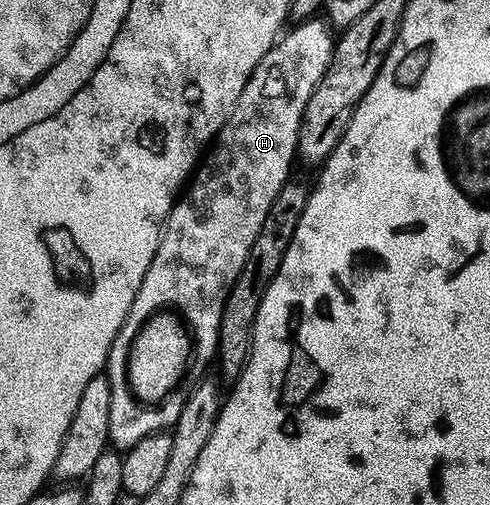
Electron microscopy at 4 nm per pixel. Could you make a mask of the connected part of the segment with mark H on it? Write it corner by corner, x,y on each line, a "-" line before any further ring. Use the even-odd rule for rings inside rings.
309,19
293,24
287,32
277,40
266,55
254,67
246,87
242,87
242,95
238,95
238,103
234,103
234,111
226,119
226,123
216,134
202,164
195,170
182,196
172,206
168,217
164,221
164,228
160,230
158,251
154,251
154,259
142,279
142,287
138,287
138,295
134,295
134,303
130,303
130,311
114,339
108,352
106,376
110,383
110,431
108,440
117,450
127,451
138,443
138,439
146,439
146,435
163,433
171,430
178,415
182,415
182,407
186,407
186,399
190,391
209,372
214,358
217,356
216,344
222,311
226,303
226,295
230,287
238,279
242,271
242,263
246,263
246,255
250,255
250,247
254,247
254,239
258,239
258,231
262,231
262,223
266,223
266,215
282,187
290,180
288,172
292,169
292,160
297,160
296,144
298,143
298,127
302,123
302,115
310,95
318,87
322,75
328,70
332,61
332,46
334,33
327,20
-
158,305
178,305
190,319
192,327
198,335
198,363
196,373
190,377
184,393
172,397
162,413
142,411
130,399
124,387
124,355
126,345
132,333
144,333
138,327
148,327
142,323
144,315

